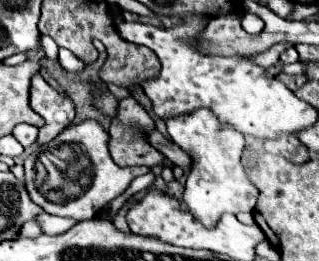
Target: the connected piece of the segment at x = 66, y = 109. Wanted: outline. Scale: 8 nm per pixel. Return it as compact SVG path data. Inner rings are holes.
M41 74L31 78L29 106L45 120L45 126L39 130L39 144L51 142L75 118L75 106L69 96L51 88Z

